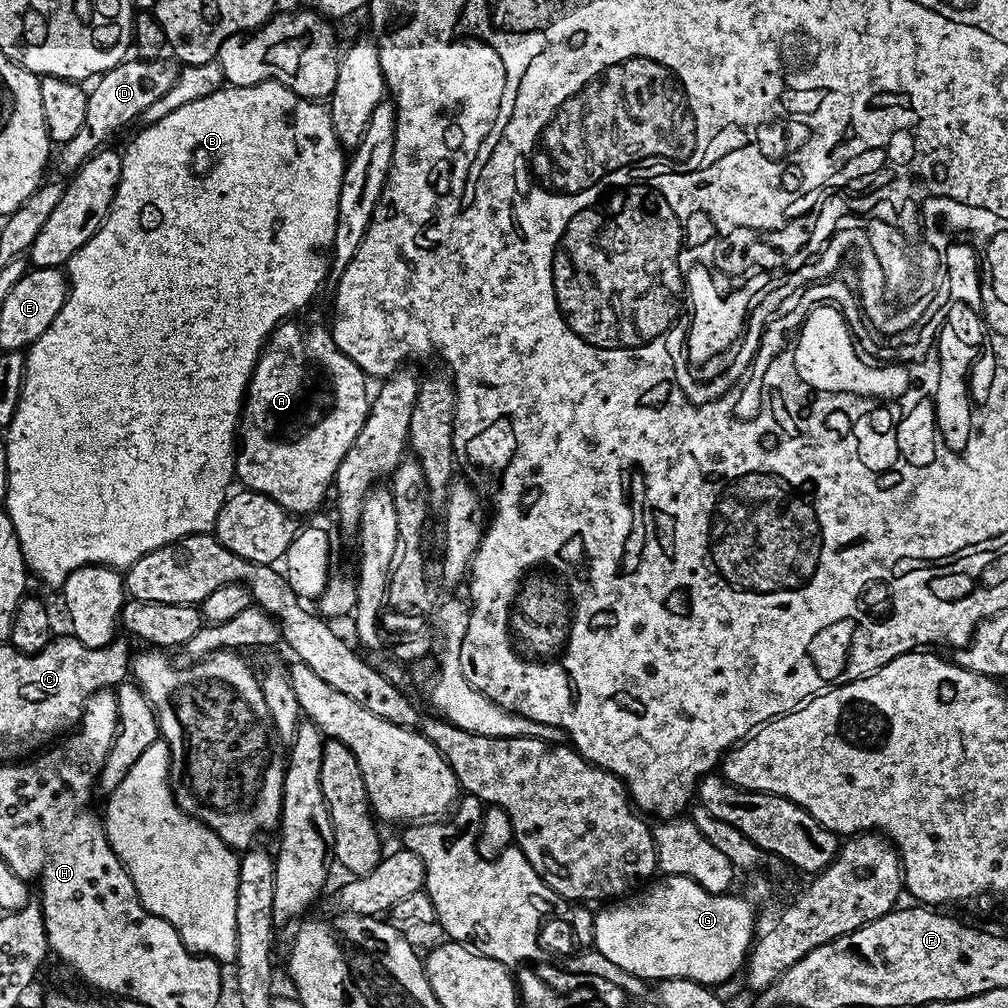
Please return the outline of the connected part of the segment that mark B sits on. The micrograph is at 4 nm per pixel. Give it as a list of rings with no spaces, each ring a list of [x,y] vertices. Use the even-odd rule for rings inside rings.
[[[267,80],[254,86],[245,88],[234,88],[223,86],[216,93],[199,98],[194,102],[189,102],[186,106],[181,106],[178,110],[171,111],[166,117],[161,118],[152,125],[146,125],[139,129],[140,133],[128,144],[128,149],[123,149],[120,158],[120,181],[116,187],[116,193],[112,199],[112,205],[108,211],[108,217],[104,220],[104,225],[96,231],[86,242],[86,246],[78,249],[73,256],[68,259],[66,265],[66,275],[68,278],[68,297],[58,310],[58,318],[46,326],[46,330],[33,344],[27,349],[26,359],[28,369],[24,375],[24,385],[22,394],[18,402],[18,410],[14,418],[9,422],[6,435],[6,447],[8,450],[8,498],[6,501],[6,511],[12,520],[12,525],[16,531],[16,537],[20,540],[20,549],[24,555],[27,567],[33,573],[40,575],[40,580],[50,587],[59,589],[66,582],[66,578],[74,570],[84,568],[88,564],[103,564],[105,568],[117,570],[127,570],[138,558],[158,550],[175,540],[181,540],[184,536],[193,536],[199,532],[208,534],[213,531],[216,519],[220,513],[220,508],[229,495],[230,489],[234,484],[234,473],[236,471],[236,452],[234,445],[238,440],[238,421],[242,411],[242,405],[246,399],[248,381],[252,378],[252,371],[256,369],[256,363],[260,357],[260,352],[264,349],[264,343],[271,336],[276,325],[297,315],[299,308],[304,308],[316,296],[316,287],[327,277],[330,272],[330,249],[334,238],[334,226],[338,218],[338,194],[342,186],[342,174],[346,163],[345,149],[340,147],[338,138],[334,134],[332,119],[327,107],[323,103],[307,100],[294,90],[282,86],[273,80]]]

